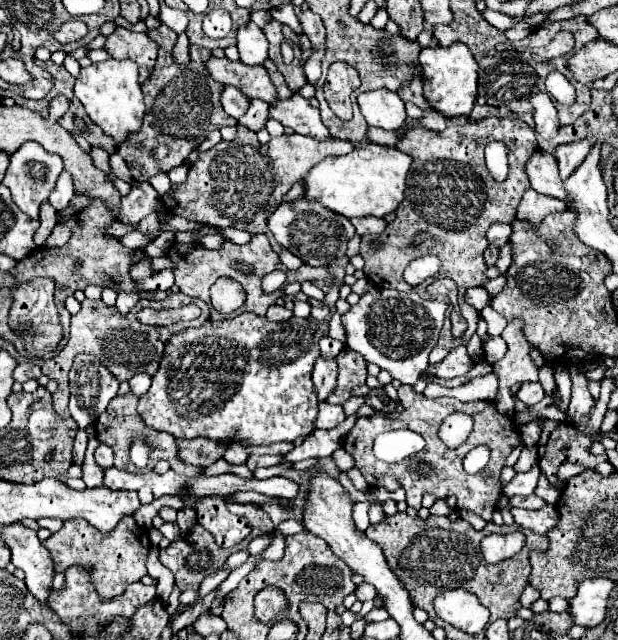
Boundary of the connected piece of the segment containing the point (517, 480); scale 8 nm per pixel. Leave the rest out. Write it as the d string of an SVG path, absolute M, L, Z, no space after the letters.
M535 462L532 470L525 472L525 474L517 474L511 482L507 482L503 486L503 494L505 496L515 496L515 494L531 494L535 490L535 484L537 484L537 476L540 474L539 462Z

